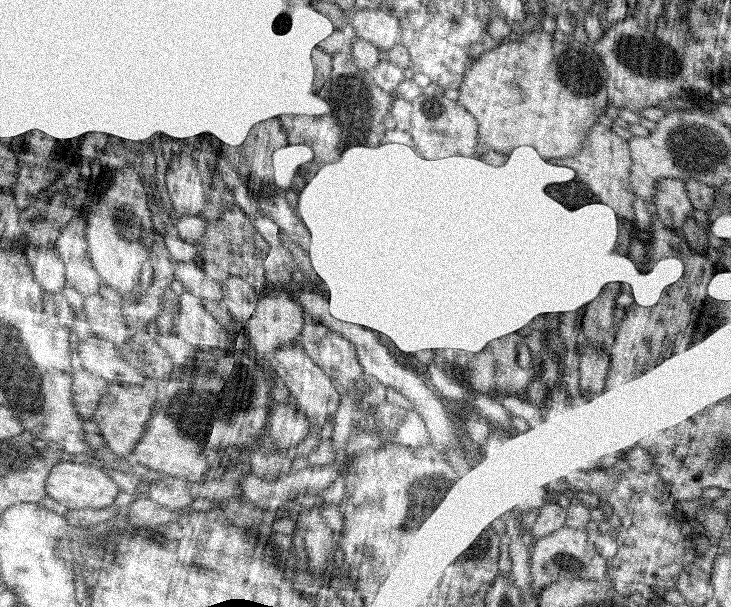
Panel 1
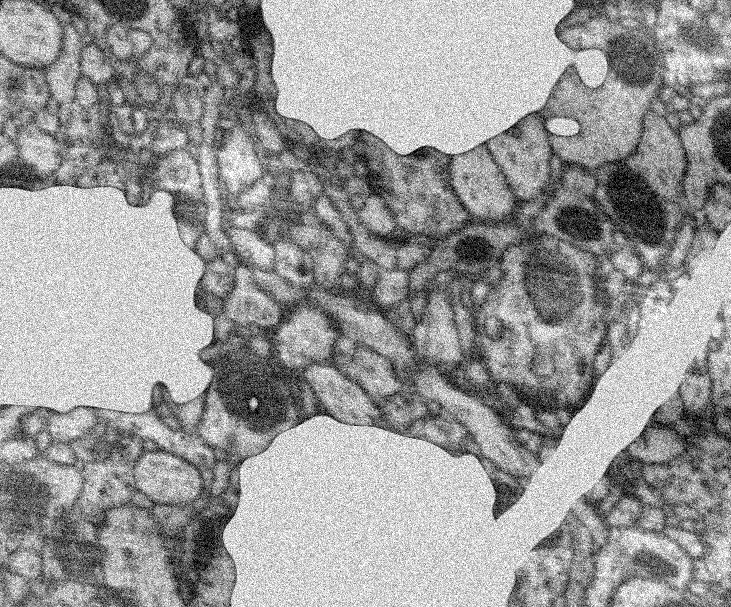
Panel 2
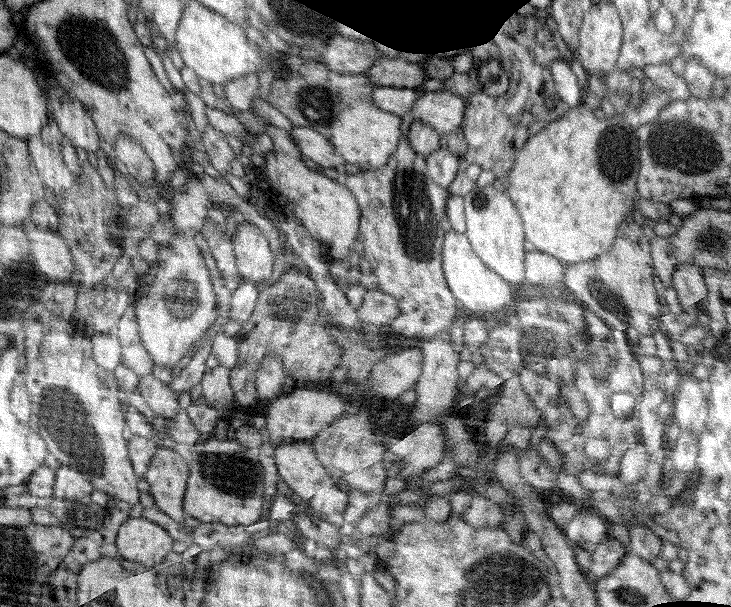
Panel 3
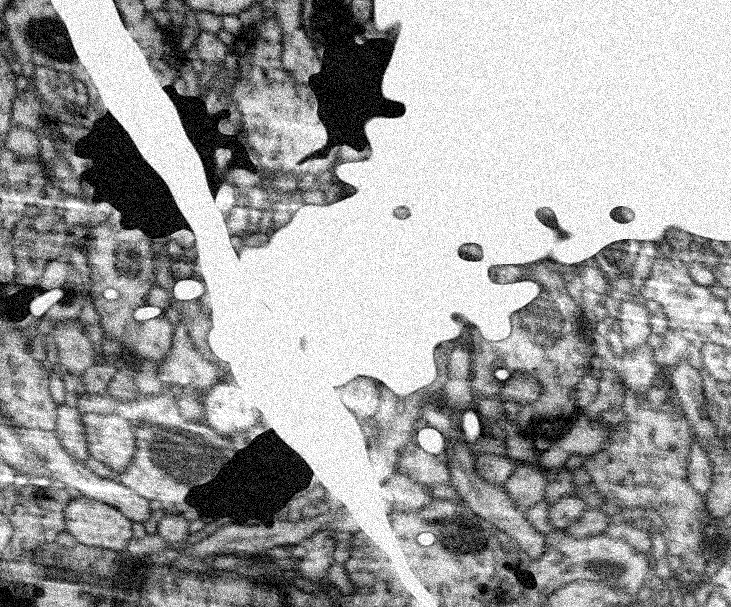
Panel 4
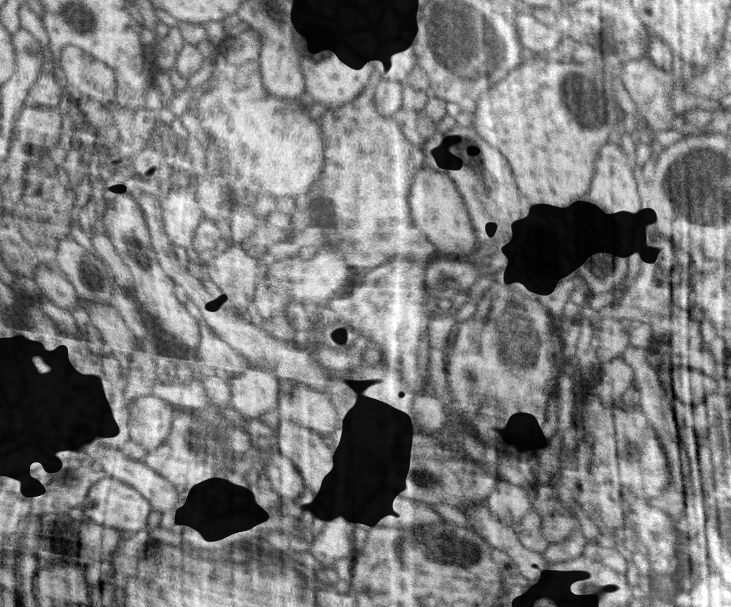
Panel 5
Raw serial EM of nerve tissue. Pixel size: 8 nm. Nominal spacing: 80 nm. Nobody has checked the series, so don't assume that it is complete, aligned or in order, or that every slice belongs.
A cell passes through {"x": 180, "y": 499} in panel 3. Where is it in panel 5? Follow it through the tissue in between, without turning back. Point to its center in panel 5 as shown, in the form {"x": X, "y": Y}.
{"x": 151, "y": 420}

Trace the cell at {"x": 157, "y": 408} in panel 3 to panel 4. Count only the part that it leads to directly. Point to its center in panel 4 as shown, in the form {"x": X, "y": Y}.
{"x": 76, "y": 354}

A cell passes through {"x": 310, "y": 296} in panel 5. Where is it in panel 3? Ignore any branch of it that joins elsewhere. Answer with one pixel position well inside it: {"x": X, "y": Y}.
{"x": 379, "y": 308}

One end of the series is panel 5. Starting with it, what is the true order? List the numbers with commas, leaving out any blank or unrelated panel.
5, 4, 2, 1, 3

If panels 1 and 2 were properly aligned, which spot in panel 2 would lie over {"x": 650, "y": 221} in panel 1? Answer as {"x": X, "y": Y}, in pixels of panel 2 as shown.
{"x": 700, "y": 229}

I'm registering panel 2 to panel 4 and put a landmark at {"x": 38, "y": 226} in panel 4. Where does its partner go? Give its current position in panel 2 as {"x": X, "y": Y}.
{"x": 97, "y": 176}

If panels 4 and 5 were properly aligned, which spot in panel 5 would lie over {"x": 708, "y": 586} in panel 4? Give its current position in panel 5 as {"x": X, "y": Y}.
{"x": 685, "y": 606}

